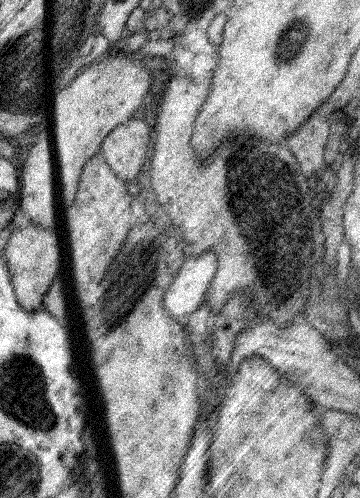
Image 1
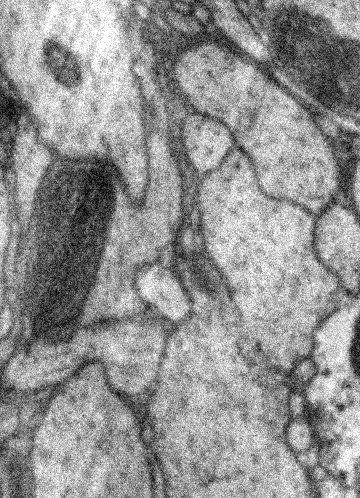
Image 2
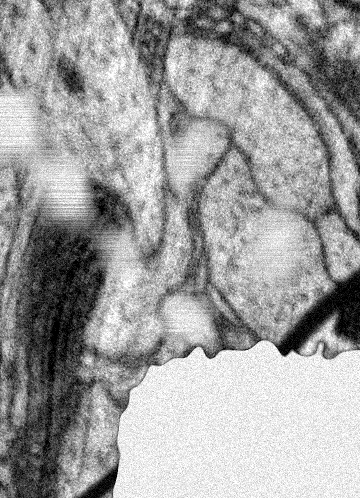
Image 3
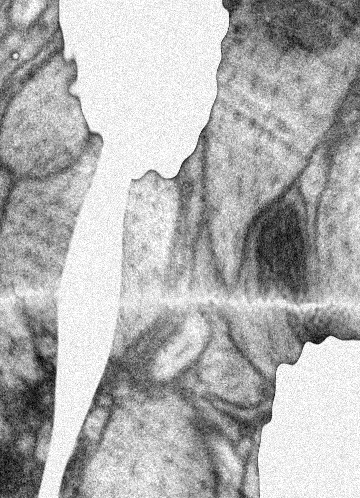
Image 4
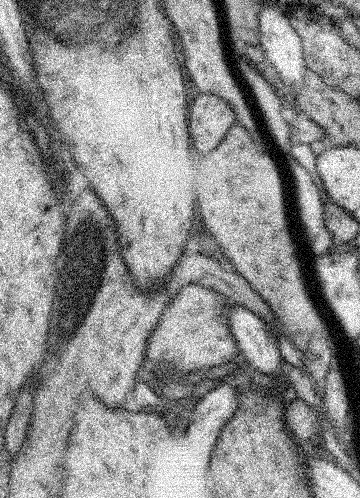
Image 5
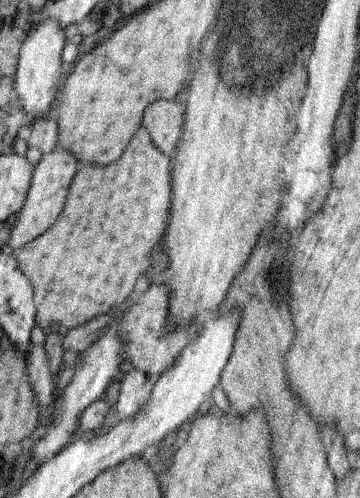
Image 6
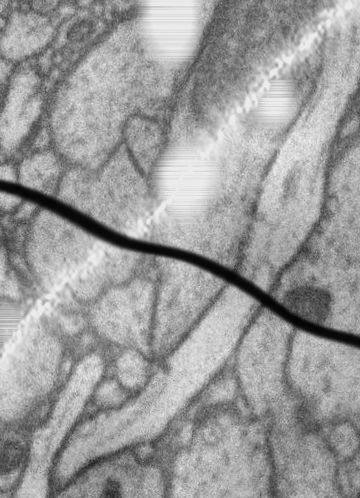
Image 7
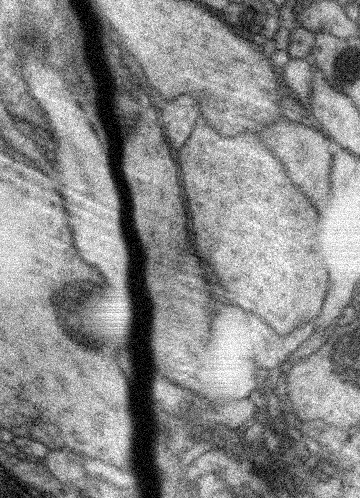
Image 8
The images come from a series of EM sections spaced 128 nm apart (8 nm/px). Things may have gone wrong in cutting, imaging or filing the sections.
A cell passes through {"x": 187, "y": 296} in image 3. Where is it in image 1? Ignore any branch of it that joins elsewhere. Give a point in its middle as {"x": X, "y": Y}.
{"x": 189, "y": 291}

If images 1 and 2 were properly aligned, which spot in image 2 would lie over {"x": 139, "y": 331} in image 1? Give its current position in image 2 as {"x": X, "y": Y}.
{"x": 196, "y": 329}

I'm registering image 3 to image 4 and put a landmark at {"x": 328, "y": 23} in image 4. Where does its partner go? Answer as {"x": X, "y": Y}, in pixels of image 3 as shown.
{"x": 42, "y": 6}

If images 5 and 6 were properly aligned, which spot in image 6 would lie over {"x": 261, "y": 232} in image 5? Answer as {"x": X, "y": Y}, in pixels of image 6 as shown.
{"x": 124, "y": 240}

